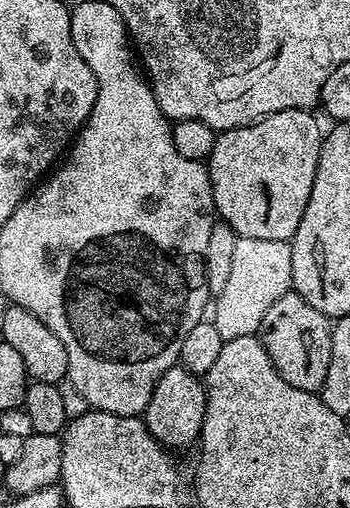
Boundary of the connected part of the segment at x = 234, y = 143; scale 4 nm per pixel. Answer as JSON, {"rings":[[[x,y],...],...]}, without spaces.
{"rings":[[[307,109],[279,111],[262,117],[251,125],[217,133],[217,142],[207,162],[213,188],[213,207],[216,216],[237,232],[238,237],[292,241],[299,227],[299,219],[303,219],[307,199],[311,199],[311,183],[315,183],[315,163],[319,163],[323,129],[322,126],[317,126],[313,115]]]}

